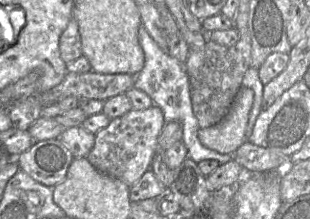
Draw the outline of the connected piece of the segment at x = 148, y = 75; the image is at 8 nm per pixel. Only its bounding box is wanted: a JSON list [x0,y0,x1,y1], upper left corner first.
[134,25,234,164]

